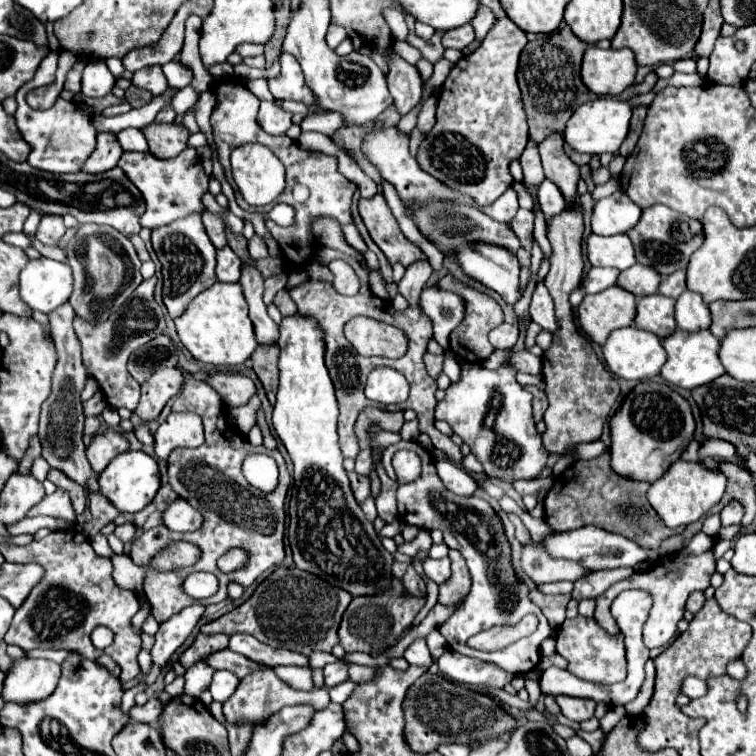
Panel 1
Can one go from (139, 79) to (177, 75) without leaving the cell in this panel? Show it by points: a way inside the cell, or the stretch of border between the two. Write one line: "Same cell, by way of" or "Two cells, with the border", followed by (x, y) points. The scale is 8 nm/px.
Two cells, with the border (162, 67), (164, 76), (166, 76), (167, 78), (169, 87)

